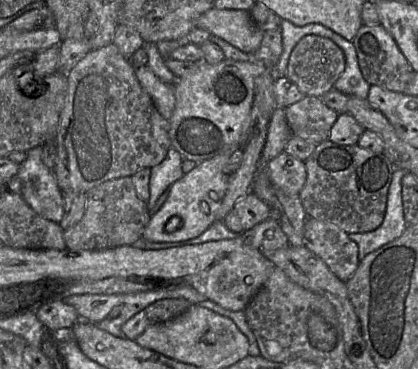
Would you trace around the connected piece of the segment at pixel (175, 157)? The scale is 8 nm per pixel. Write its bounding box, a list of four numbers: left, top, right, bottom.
[146,147,184,211]

